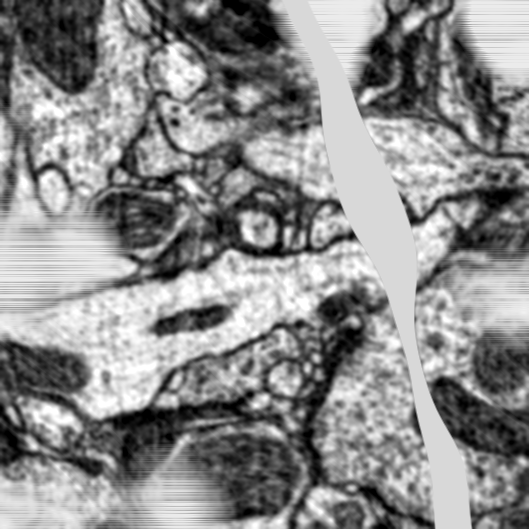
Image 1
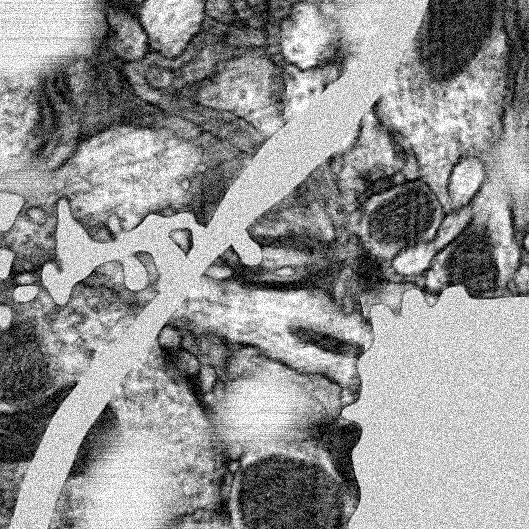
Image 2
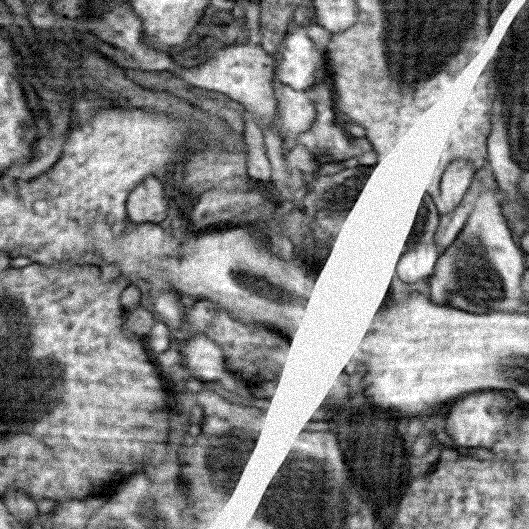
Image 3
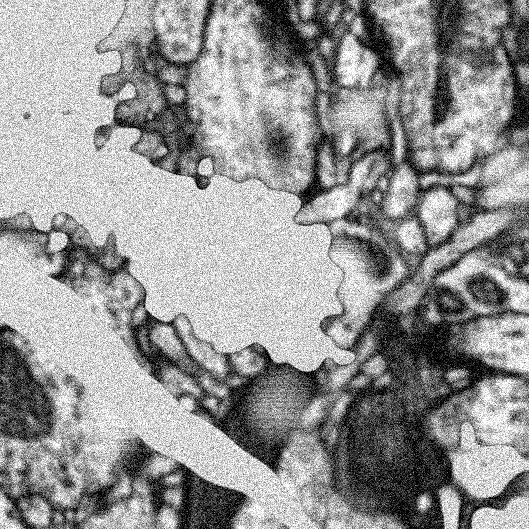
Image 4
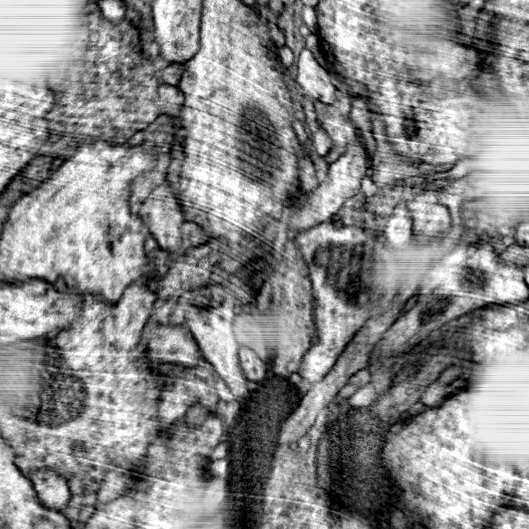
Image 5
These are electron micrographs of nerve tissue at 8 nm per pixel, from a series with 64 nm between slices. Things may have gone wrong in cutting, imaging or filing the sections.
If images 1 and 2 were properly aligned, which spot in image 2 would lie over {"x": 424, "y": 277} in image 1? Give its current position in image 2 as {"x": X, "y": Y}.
{"x": 103, "y": 290}

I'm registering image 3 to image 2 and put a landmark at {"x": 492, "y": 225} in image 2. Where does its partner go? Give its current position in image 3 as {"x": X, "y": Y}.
{"x": 486, "y": 224}

